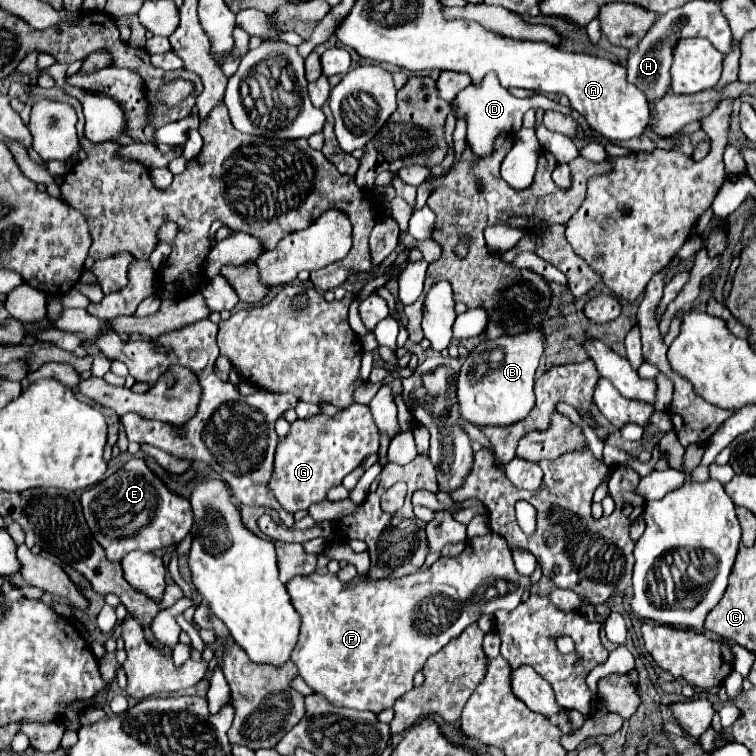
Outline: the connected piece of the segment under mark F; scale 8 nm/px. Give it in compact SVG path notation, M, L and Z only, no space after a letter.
M489 532L481 538L469 538L459 556L441 558L433 566L397 580L371 582L359 576L351 584L345 584L337 574L321 576L313 572L309 576L295 576L285 586L303 620L297 648L291 654L291 660L299 668L299 676L315 692L327 696L331 704L379 714L385 708L393 708L395 700L413 688L415 672L423 668L431 654L459 636L463 628L477 622L481 614L517 608L523 594L531 588L531 578L515 570L511 550L503 536Z

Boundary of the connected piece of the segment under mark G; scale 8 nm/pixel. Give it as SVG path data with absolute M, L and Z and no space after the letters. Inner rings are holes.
M351 404L335 416L313 416L309 420L295 420L285 440L279 440L275 454L275 476L271 478L271 492L289 512L307 510L313 502L325 500L329 488L339 486L345 474L355 470L365 456L379 450L379 428L373 422L371 408Z

